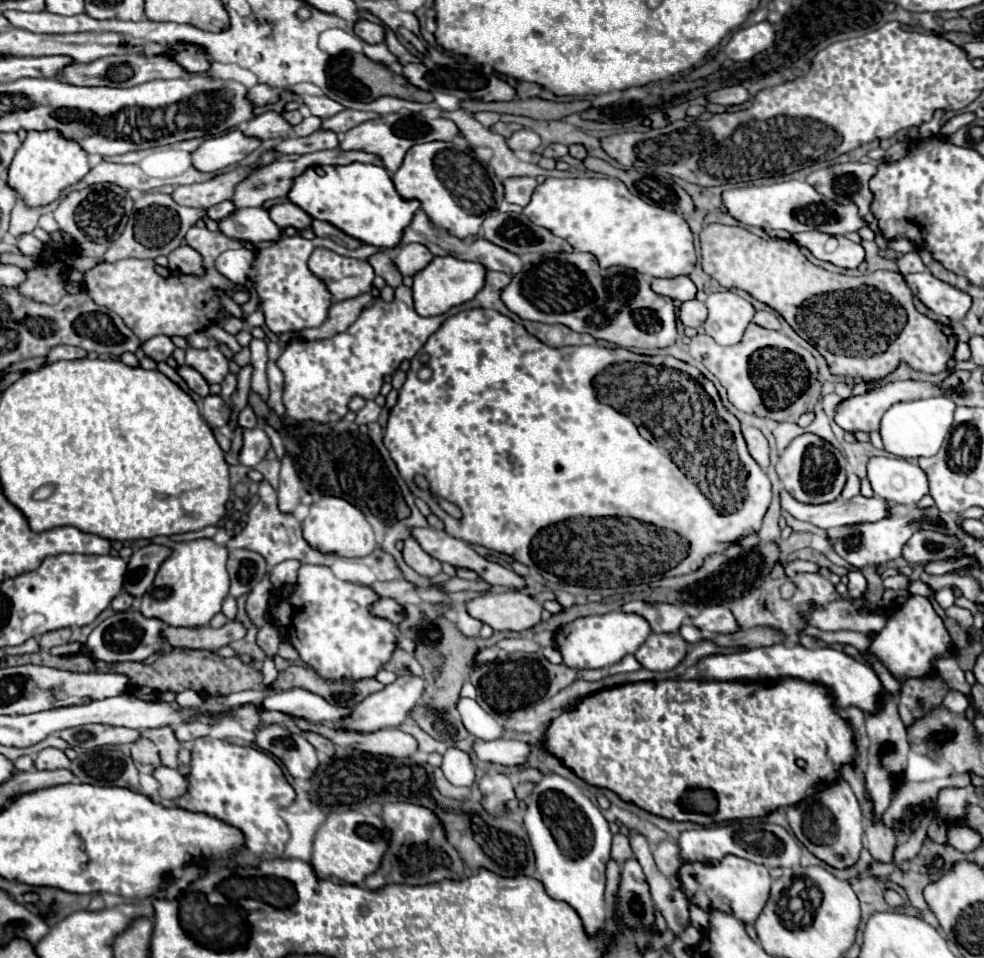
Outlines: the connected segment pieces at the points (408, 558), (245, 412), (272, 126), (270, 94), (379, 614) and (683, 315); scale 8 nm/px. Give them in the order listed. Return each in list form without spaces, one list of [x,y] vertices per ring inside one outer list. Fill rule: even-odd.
[[[413,538],[405,540],[405,548],[403,548],[403,560],[407,566],[411,566],[417,574],[425,576],[425,578],[433,578],[441,572],[441,562],[437,562],[433,556],[425,554],[421,550],[421,546],[417,546],[417,542]]]
[[[245,406],[245,408],[237,414],[237,422],[239,422],[241,428],[255,428],[255,426],[257,426],[257,420],[255,420],[253,408],[251,408],[251,406]]]
[[[265,112],[247,122],[245,134],[255,138],[285,138],[291,132],[291,124],[277,112]]]
[[[257,84],[249,90],[249,98],[253,100],[255,106],[267,106],[267,104],[275,104],[279,100],[279,96],[273,92],[271,86],[267,84]]]
[[[379,598],[371,604],[371,614],[375,618],[383,618],[383,620],[389,620],[393,624],[399,624],[403,620],[403,608],[391,600],[391,598]]]
[[[689,300],[689,302],[683,302],[681,308],[679,308],[679,320],[685,324],[685,326],[691,326],[691,328],[699,328],[703,326],[703,322],[707,320],[707,306],[699,300]]]

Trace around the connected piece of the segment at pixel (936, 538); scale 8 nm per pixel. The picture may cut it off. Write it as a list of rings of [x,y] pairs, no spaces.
[[[933,530],[915,532],[903,546],[903,558],[909,564],[927,564],[937,560],[953,560],[967,556],[961,552],[961,540]]]

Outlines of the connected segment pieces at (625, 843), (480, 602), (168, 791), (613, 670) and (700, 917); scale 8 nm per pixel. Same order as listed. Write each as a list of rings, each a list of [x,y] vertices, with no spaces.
[[[617,832],[613,836],[613,844],[611,844],[611,858],[615,858],[617,862],[625,862],[625,858],[631,858],[633,852],[629,850],[629,838],[621,832]]]
[[[489,592],[469,600],[465,610],[493,630],[523,632],[541,622],[543,606],[521,592]]]
[[[159,766],[153,774],[159,784],[161,784],[161,798],[167,798],[171,802],[177,802],[185,792],[187,792],[187,778],[181,776],[177,770],[167,768],[167,766]]]
[[[634,655],[624,657],[619,663],[614,664],[609,669],[609,674],[614,675],[618,673],[627,673],[639,670],[641,665],[637,662]]]
[[[691,904],[691,918],[693,918],[693,926],[697,930],[701,930],[701,932],[707,930],[707,926],[709,926],[709,912],[707,910],[699,908],[697,904]]]

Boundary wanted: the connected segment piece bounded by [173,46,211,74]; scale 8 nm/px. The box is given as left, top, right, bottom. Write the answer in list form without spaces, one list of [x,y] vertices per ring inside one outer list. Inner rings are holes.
[[[193,46],[179,48],[173,58],[177,58],[177,62],[181,62],[181,66],[185,66],[185,70],[187,70],[189,74],[207,72],[207,70],[209,70],[209,62],[211,62],[211,60],[209,60],[207,56],[203,56],[203,54],[193,54]]]

